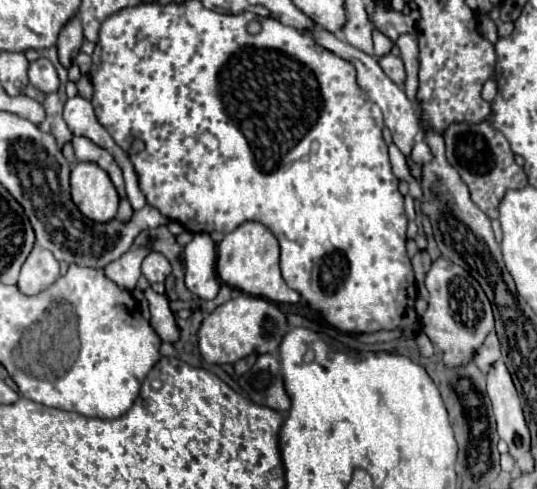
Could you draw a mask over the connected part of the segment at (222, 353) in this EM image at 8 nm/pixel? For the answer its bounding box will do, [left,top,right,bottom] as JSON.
[199,294,287,364]

